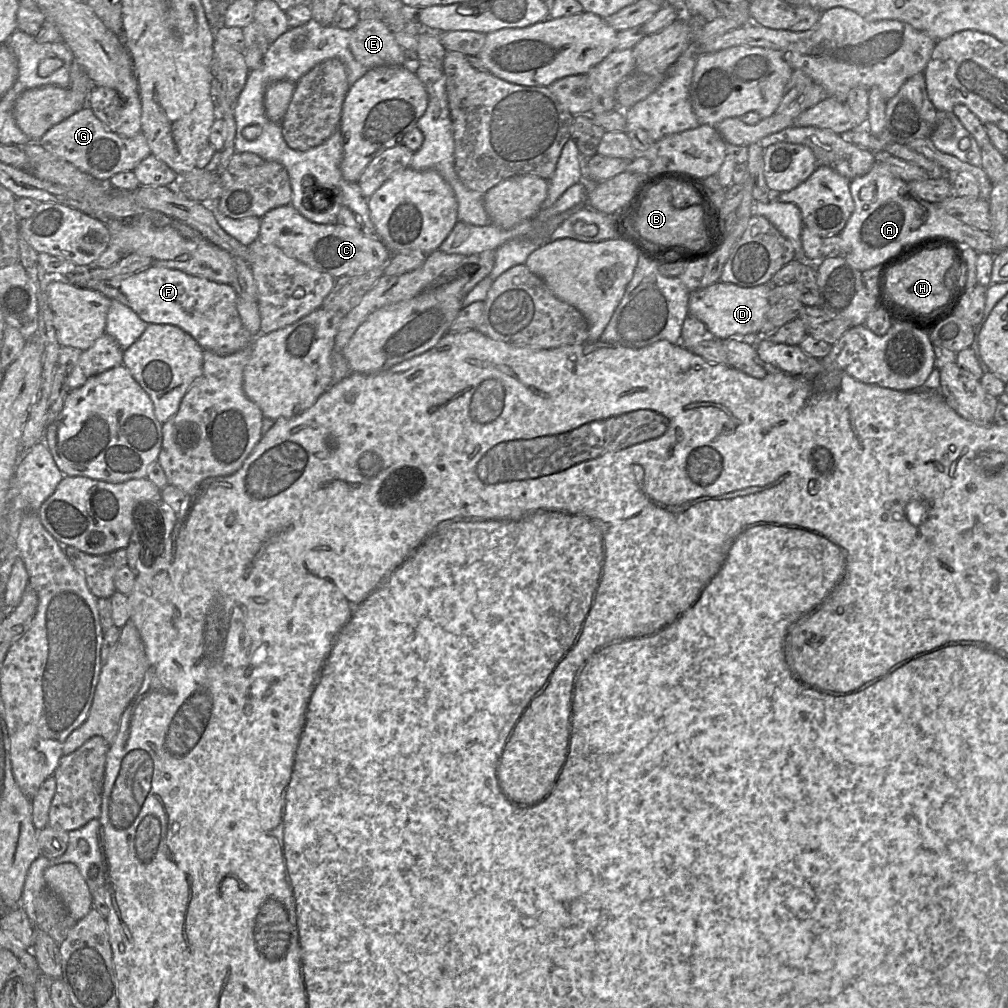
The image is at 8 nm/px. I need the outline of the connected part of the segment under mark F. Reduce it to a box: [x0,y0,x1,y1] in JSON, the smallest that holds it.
[86,266,254,354]

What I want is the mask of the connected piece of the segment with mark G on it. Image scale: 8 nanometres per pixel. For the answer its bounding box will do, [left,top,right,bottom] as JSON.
[39,106,151,181]

